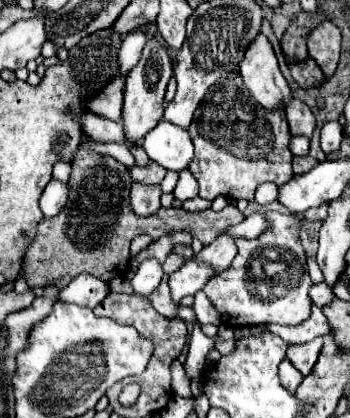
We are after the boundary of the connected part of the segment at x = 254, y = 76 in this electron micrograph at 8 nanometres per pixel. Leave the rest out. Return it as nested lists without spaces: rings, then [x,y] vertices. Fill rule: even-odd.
[[[259,34],[257,40],[253,40],[249,50],[245,52],[245,60],[241,62],[239,76],[243,78],[249,94],[265,110],[277,110],[281,104],[293,98],[279,70],[277,56],[263,34]]]

